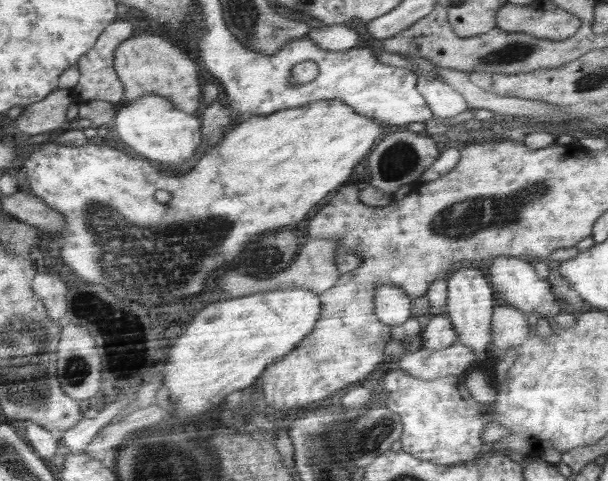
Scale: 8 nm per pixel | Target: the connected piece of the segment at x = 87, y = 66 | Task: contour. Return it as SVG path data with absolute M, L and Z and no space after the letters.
M115 19L105 29L103 35L97 39L94 52L87 52L82 55L81 60L77 64L80 72L78 84L70 89L75 103L82 104L93 100L104 100L116 106L121 104L121 100L125 96L125 86L117 75L116 50L126 38L133 38L136 35L135 31L135 27L130 22Z

